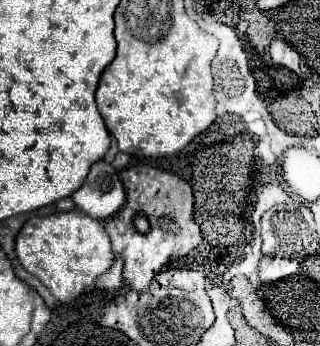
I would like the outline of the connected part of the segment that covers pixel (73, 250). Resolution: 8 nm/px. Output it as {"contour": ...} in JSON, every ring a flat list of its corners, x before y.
{"contour":[[78,209,28,219,16,235,18,263,62,303,76,301,114,263,110,239,100,221]]}

